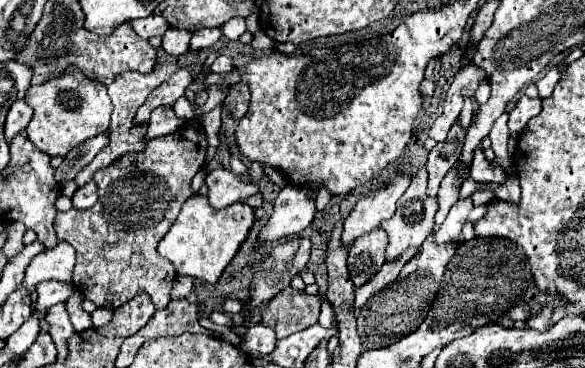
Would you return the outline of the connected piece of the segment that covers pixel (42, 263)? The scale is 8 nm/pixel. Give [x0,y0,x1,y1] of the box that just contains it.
[23,243,75,289]

